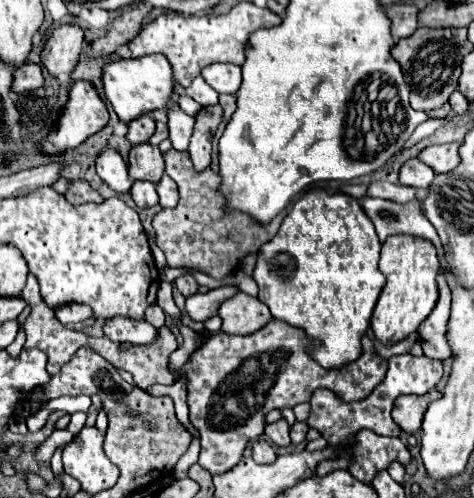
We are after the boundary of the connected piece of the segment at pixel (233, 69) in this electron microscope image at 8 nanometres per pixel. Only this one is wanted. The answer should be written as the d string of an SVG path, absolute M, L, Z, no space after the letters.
M209 64L201 78L219 94L235 94L241 86L241 68L235 64Z

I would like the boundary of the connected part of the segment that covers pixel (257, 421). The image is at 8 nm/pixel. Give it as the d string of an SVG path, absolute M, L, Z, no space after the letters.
M271 320L265 324L265 328L247 334L247 336L231 336L225 332L217 332L211 338L207 338L199 350L193 352L193 356L183 364L179 370L179 378L187 378L187 406L191 414L191 424L199 430L201 434L201 454L199 454L199 464L209 470L211 474L221 474L231 470L243 456L243 450L249 440L255 440L257 436L263 434L263 418L271 408L279 406L289 406L293 408L295 404L309 402L311 394L317 388L327 388L341 396L345 402L357 402L369 396L373 388L385 378L387 372L387 360L381 358L373 346L373 342L367 338L363 344L363 354L359 360L347 364L341 370L323 370L315 360L305 352L305 332L281 322L281 320Z

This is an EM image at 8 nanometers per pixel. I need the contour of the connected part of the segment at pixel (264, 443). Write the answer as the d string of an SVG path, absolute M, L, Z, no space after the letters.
M259 438L253 442L253 460L259 462L259 464L265 464L265 462L273 462L277 458L273 446L269 440L265 438Z

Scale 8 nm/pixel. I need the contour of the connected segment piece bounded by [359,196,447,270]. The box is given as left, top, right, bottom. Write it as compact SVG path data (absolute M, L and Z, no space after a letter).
M365 196L365 198L361 198L359 204L365 210L365 214L369 216L369 220L373 222L381 242L385 242L385 238L393 236L393 234L413 234L413 236L427 238L437 248L441 268L443 270L447 268L439 236L437 236L433 224L429 224L429 220L425 218L417 198L411 200L409 204L397 204L397 202L391 202L391 200Z

